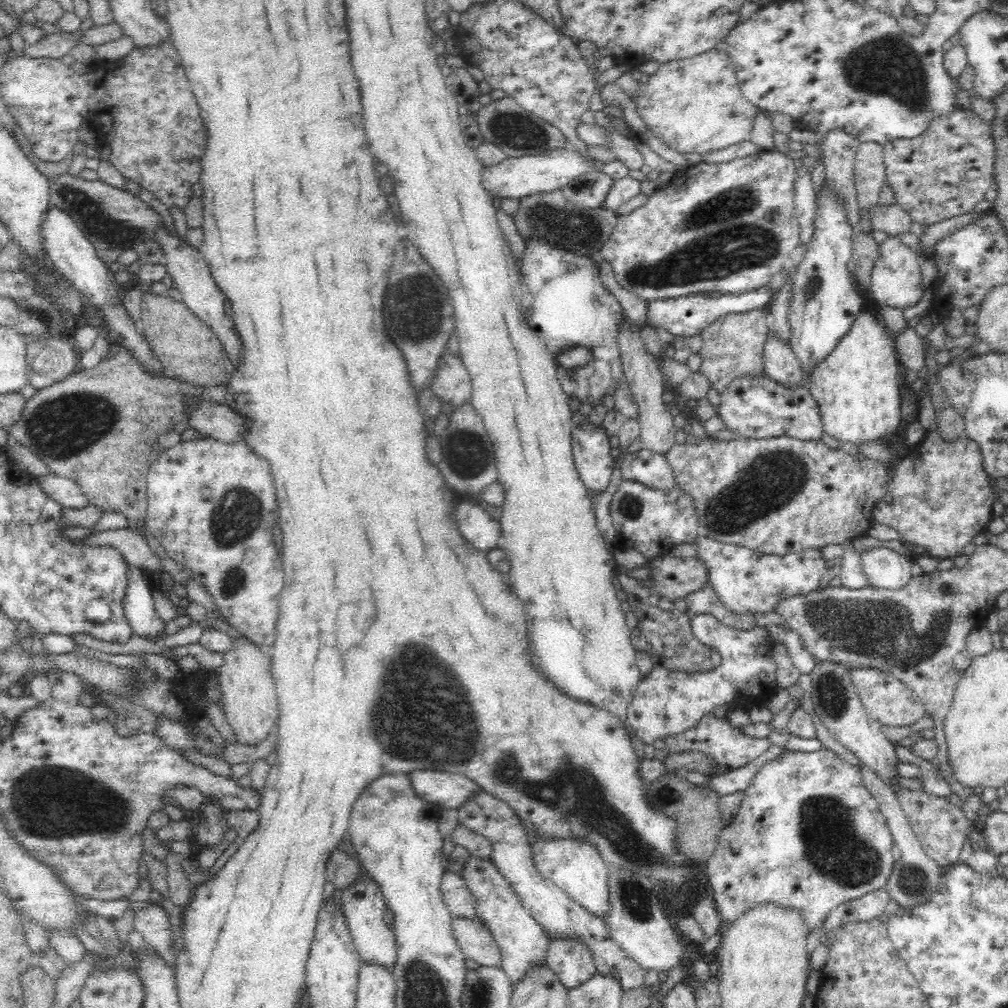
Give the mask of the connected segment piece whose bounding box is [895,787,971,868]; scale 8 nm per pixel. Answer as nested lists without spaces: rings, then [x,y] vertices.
[[[898,787],[895,796],[924,852],[943,868],[960,862],[958,856],[971,828],[961,807],[954,806],[944,796],[931,796],[922,789]]]

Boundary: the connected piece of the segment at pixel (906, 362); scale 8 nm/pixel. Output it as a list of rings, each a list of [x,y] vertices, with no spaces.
[[[907,329],[894,336],[895,350],[899,362],[908,371],[919,371],[927,366],[926,348],[923,338],[918,335],[915,329]]]

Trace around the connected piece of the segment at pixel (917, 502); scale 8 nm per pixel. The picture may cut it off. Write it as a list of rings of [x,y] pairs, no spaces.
[[[936,425],[934,426],[934,430],[928,434],[928,438],[924,437],[919,444],[911,448],[910,452],[900,457],[899,464],[897,464],[895,467],[891,466],[889,468],[889,476],[890,482],[888,482],[888,492],[886,492],[886,496],[884,496],[882,500],[877,502],[876,506],[874,506],[873,522],[896,530],[902,544],[922,547],[924,551],[926,551],[926,555],[930,556],[931,558],[952,560],[953,557],[962,555],[963,548],[972,542],[974,535],[978,535],[978,532],[986,531],[988,521],[993,518],[992,506],[994,501],[997,500],[998,490],[994,487],[993,480],[991,480],[986,474],[985,468],[983,467],[983,458],[978,444],[976,444],[973,440],[968,440],[965,437],[960,438],[960,440],[954,440],[954,442],[946,442],[941,438],[939,432],[937,432]]]

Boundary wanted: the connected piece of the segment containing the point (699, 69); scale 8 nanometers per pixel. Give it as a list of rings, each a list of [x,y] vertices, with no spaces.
[[[715,49],[685,60],[662,64],[654,75],[641,81],[635,101],[638,113],[654,135],[658,135],[678,152],[695,152],[701,155],[750,140],[760,111],[745,100],[736,72],[734,62],[727,52],[718,52]]]

